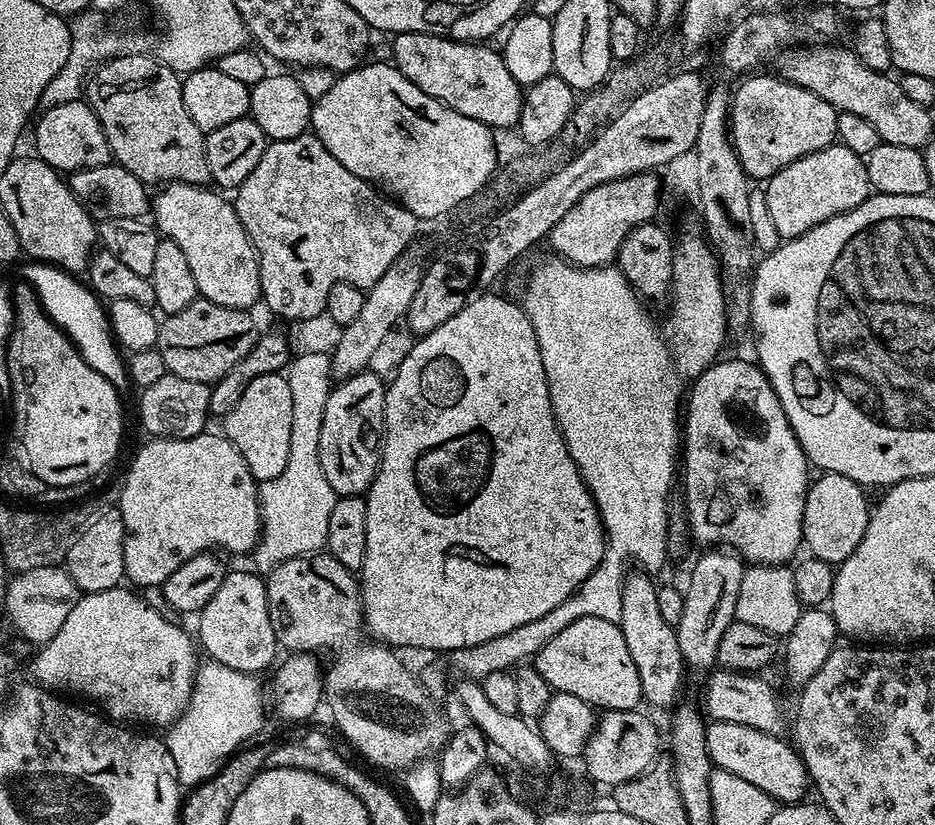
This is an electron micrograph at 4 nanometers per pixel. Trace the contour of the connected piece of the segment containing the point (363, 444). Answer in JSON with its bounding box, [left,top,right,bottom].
[319,370,386,497]

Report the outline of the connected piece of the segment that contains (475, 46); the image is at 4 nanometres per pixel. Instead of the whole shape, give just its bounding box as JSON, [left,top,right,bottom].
[392,30,524,130]

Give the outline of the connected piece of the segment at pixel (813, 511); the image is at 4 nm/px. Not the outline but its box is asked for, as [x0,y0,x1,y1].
[802,472,870,566]

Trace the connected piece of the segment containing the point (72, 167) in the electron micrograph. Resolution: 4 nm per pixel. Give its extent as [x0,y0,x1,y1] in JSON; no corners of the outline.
[35,99,112,174]

